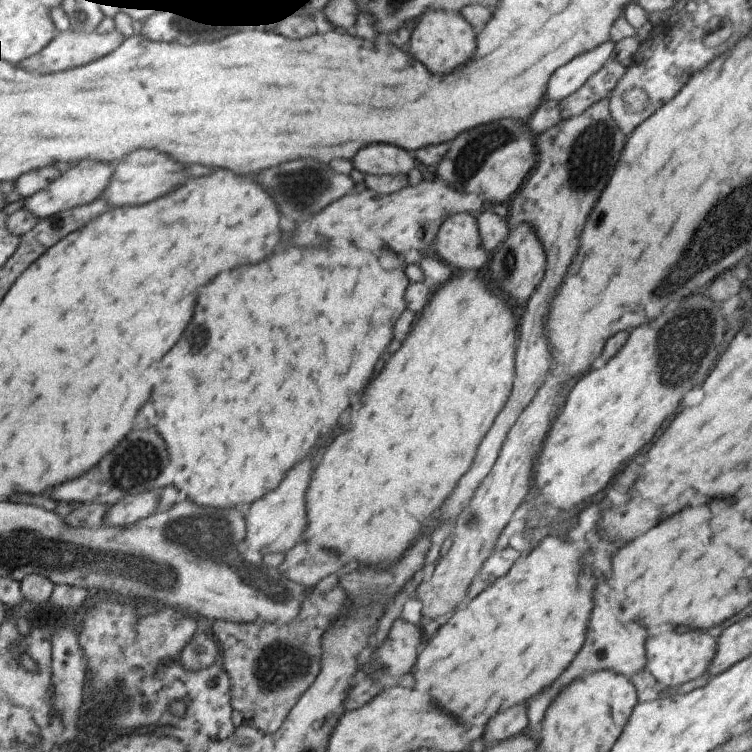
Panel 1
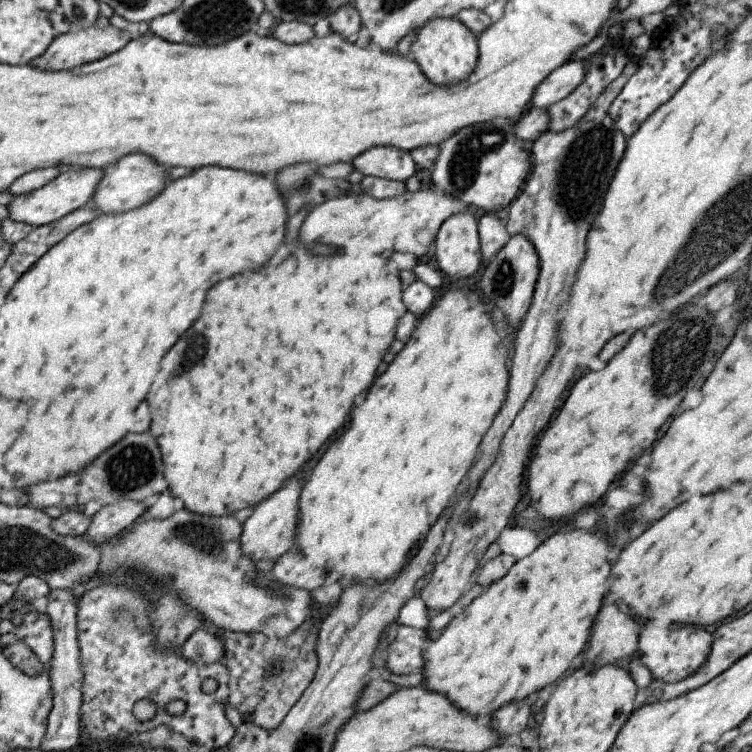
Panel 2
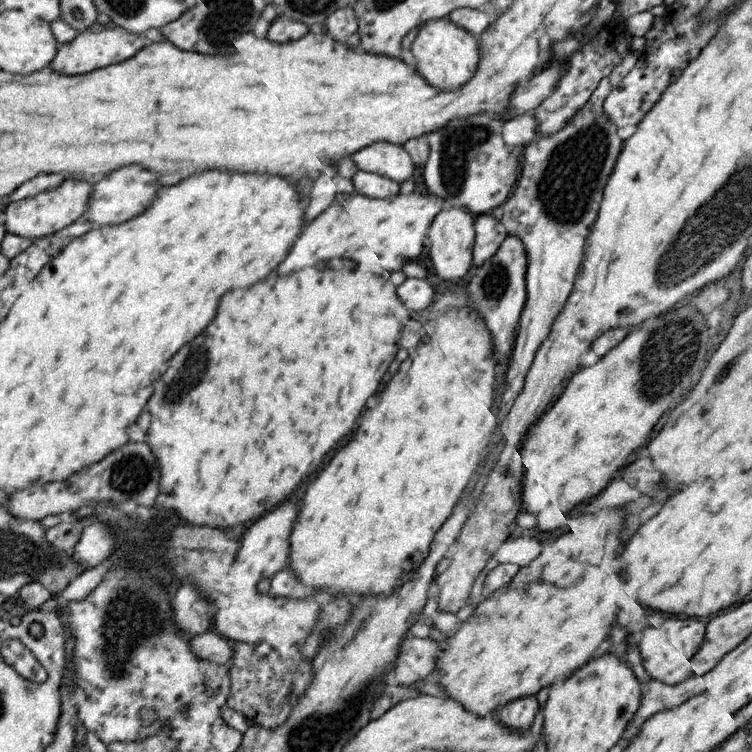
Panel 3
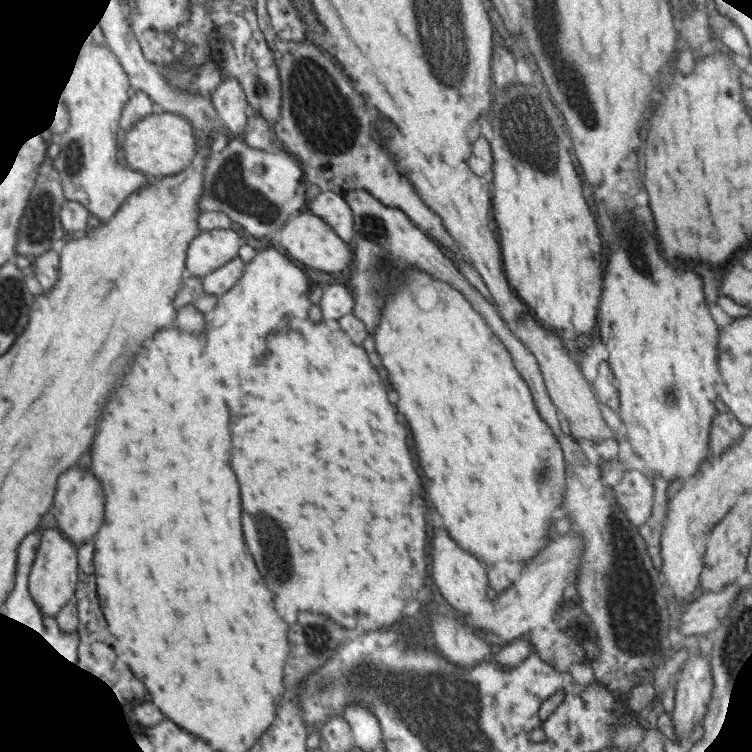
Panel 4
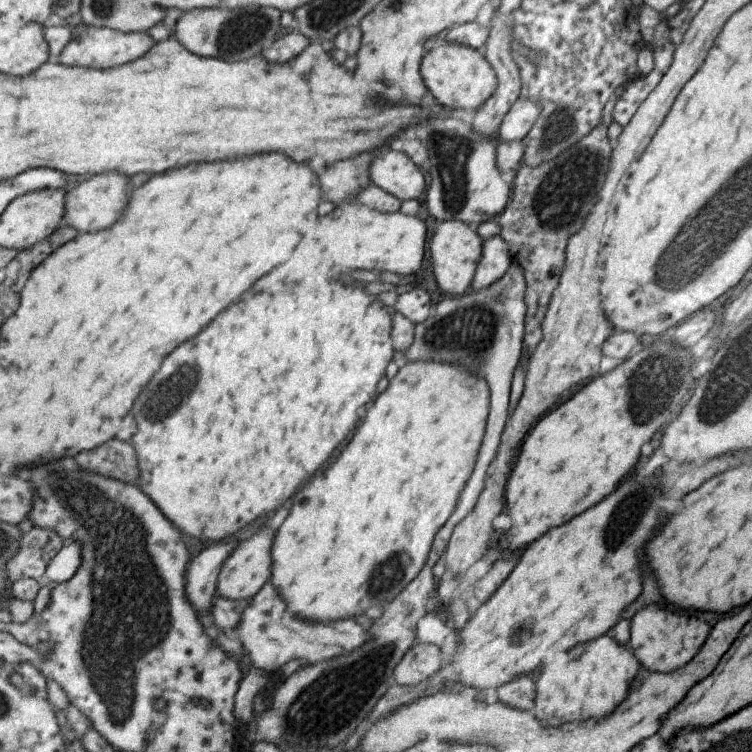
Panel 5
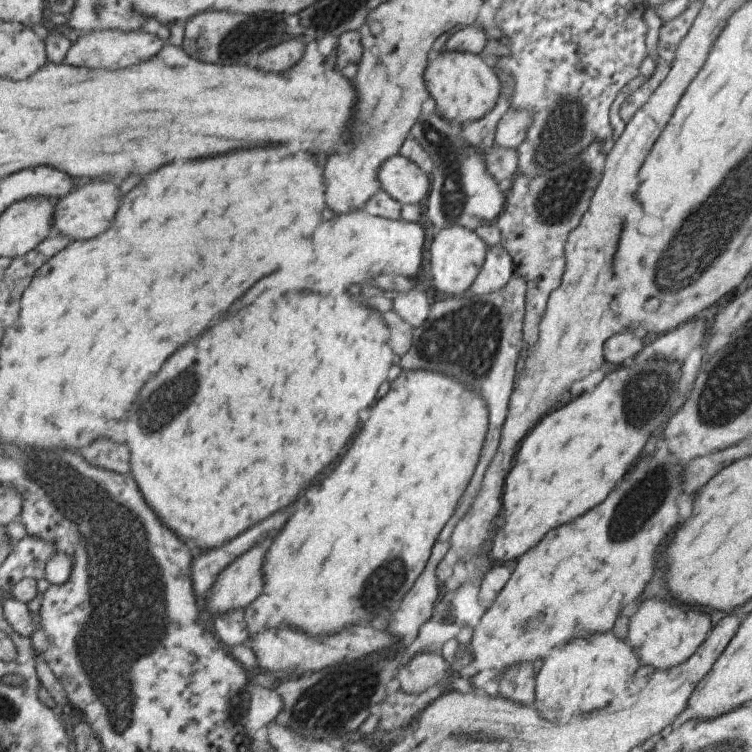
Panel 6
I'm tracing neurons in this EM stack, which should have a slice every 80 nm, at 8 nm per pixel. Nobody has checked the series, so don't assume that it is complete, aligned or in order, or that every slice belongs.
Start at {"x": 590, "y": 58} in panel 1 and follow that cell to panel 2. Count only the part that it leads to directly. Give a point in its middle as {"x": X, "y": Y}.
{"x": 561, "y": 82}

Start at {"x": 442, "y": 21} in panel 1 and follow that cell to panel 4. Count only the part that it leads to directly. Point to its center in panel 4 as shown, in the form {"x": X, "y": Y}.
{"x": 162, "y": 143}

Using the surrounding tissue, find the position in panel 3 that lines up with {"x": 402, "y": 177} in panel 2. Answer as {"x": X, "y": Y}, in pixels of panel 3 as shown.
{"x": 398, "y": 171}

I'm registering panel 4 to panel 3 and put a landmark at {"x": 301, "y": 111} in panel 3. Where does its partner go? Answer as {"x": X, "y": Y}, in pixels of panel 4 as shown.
{"x": 120, "y": 296}

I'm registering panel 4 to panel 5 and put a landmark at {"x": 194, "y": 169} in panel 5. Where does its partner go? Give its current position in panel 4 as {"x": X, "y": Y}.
{"x": 103, "y": 417}

